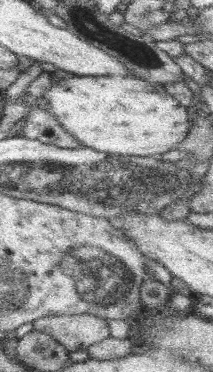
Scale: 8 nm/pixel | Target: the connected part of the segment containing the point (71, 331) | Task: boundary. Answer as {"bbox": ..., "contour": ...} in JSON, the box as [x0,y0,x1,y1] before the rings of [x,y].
{"bbox":[32,313,111,352],"contour":[[[86,313],[47,315],[32,324],[36,332],[50,335],[68,352],[86,352],[90,346],[111,336],[106,320]]]}

